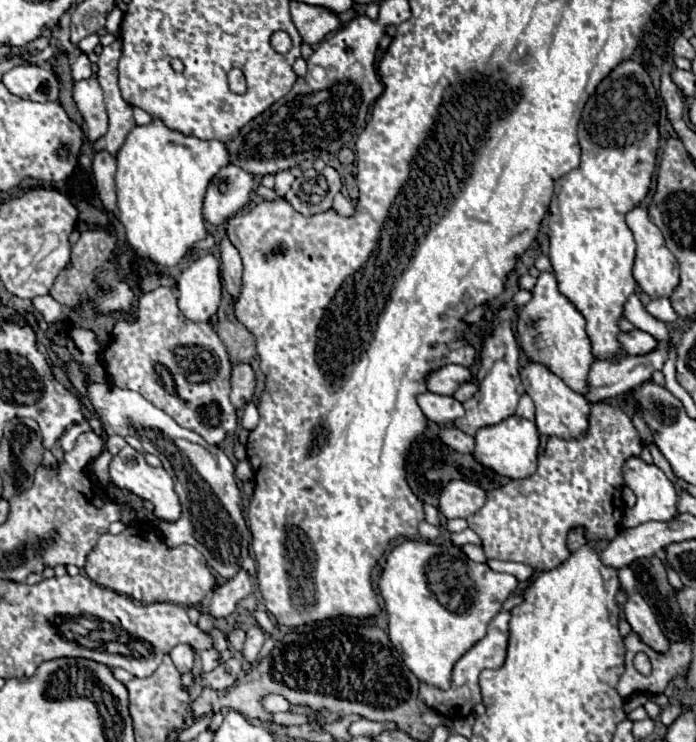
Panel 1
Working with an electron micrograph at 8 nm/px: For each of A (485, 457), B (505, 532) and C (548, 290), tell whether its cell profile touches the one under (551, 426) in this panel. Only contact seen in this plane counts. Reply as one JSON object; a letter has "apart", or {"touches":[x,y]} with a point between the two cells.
{"A":{"touches":[538,429]},"B":{"touches":[575,438]},"C":{"touches":[557,377]}}

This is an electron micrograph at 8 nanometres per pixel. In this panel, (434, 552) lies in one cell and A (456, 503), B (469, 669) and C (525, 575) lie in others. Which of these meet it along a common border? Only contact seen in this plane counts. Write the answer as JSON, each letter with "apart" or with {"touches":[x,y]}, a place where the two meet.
{"A":"apart","B":{"touches":[459,659]},"C":{"touches":[504,572]}}

